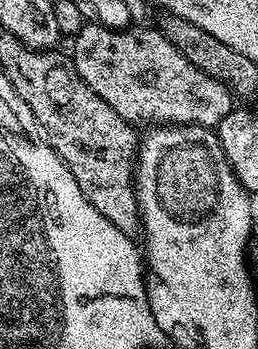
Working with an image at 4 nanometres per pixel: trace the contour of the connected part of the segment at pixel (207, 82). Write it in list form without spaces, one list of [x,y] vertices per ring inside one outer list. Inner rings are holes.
[[[82,23],[77,35],[72,37],[73,60],[71,67],[81,75],[81,81],[107,106],[111,106],[125,121],[144,126],[188,126],[200,124],[202,128],[213,128],[228,112],[234,111],[235,97],[226,84],[203,74],[156,27],[104,28],[101,24]]]

